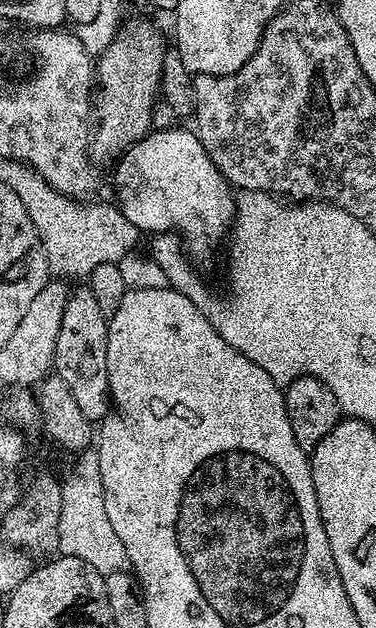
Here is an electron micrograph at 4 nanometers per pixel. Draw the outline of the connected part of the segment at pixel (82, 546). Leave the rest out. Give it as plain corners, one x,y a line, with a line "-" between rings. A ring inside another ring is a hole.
96,449
80,452
76,456
77,465
69,477
61,483
63,509
59,513
59,533
57,545
61,555
79,557
87,561
102,575
112,571
126,570
125,546
111,526
111,517
107,517
107,501
103,497
103,477
99,473
99,453

